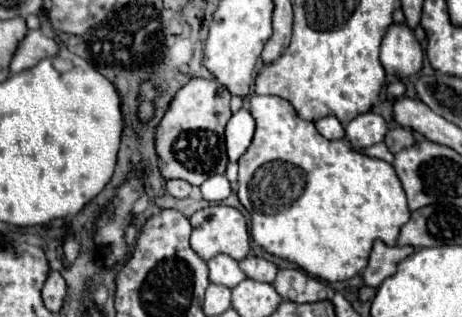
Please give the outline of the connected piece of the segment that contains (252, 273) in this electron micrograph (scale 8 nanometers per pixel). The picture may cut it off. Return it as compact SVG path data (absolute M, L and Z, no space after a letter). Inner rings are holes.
M247 255L243 261L239 261L239 267L243 269L243 273L249 279L255 279L261 283L273 283L273 279L277 275L277 265L273 265L267 259L255 257L255 255Z

